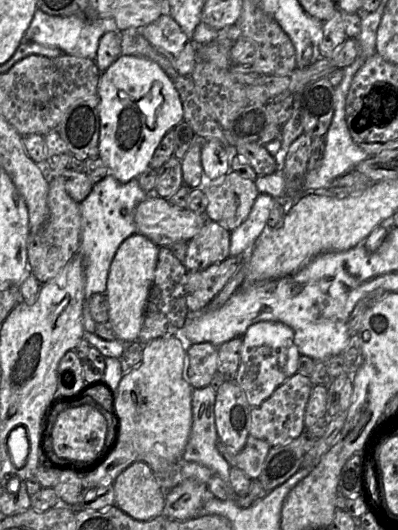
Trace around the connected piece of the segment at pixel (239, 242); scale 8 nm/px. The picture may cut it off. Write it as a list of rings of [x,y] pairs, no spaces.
[[[259,193],[247,219],[231,231],[229,257],[241,255],[251,248],[265,230],[267,220],[276,199],[268,194]]]

